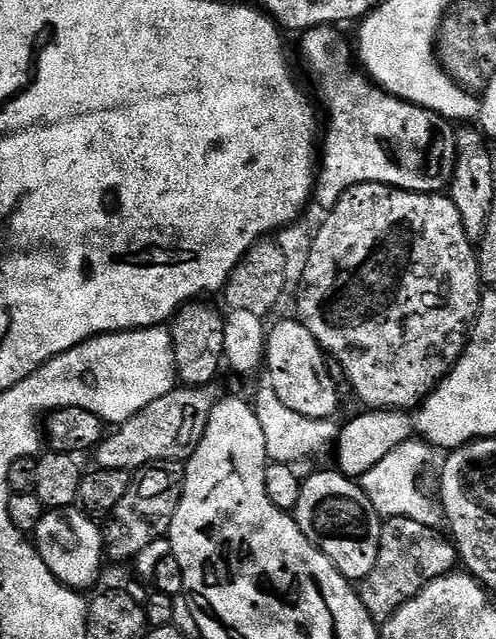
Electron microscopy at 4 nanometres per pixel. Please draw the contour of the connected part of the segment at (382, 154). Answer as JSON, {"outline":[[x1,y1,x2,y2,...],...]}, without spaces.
{"outline":[[326,25,324,27,313,27,311,30,306,31,302,34,301,41,301,55,303,61,308,69,308,71,317,79,319,87,322,91,321,95,323,101,326,105,327,113,329,115,329,127,327,129,327,135,323,137,323,143,325,139,325,149,323,151,323,167,319,169,315,186,314,186,314,200,317,200,319,204,332,210,334,205,338,203,341,199,343,193,347,191,348,188,353,188,357,184,365,184,369,182,375,182,377,184,385,184,394,189,402,189,404,191,413,192,430,192,433,188,432,181,429,176,425,175,425,167,427,165,427,154,430,147,425,143,425,112,424,107,420,107,417,104,410,104,403,99,398,99,397,96,390,95,388,92,382,91,372,80,369,80,362,72,355,72,351,67,353,51,349,42,343,39,342,35,338,32,340,31,336,26]]}

